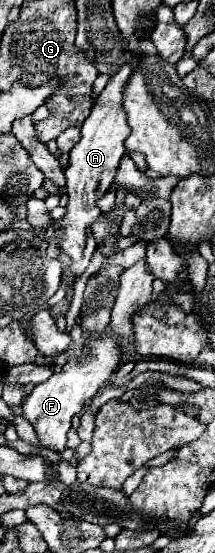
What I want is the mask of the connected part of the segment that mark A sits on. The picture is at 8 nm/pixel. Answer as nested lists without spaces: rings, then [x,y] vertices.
[[[125,64],[121,66],[107,82],[103,92],[99,94],[97,102],[91,108],[91,114],[85,118],[85,124],[81,128],[81,140],[71,150],[71,164],[65,170],[67,176],[67,214],[61,220],[55,220],[55,228],[49,228],[45,232],[45,240],[49,242],[49,256],[57,258],[61,252],[71,258],[69,270],[73,274],[83,274],[89,266],[89,260],[97,248],[93,236],[87,236],[87,228],[97,220],[101,214],[99,208],[95,208],[95,202],[105,194],[105,190],[111,186],[111,178],[115,178],[115,170],[119,166],[121,156],[125,154],[125,138],[129,136],[127,126],[127,114],[123,110],[123,90],[133,72],[133,66]]]

